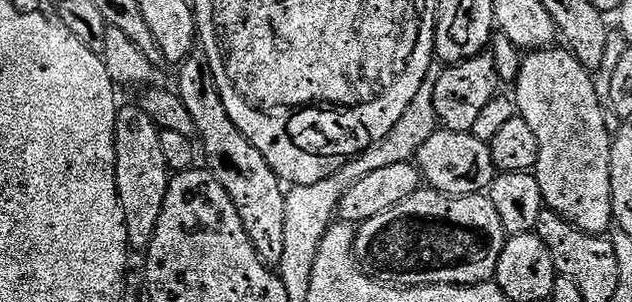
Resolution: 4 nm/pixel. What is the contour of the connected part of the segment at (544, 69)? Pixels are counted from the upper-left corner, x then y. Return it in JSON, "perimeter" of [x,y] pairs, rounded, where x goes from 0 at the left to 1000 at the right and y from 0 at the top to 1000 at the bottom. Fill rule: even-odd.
{"perimeter":[[[870,149],[839,166],[826,192],[815,278],[815,298],[818,298],[815,368],[821,391],[834,401],[834,414],[840,414],[847,440],[847,467],[853,467],[853,520],[847,576],[853,599],[856,649],[862,656],[862,685],[900,738],[908,738],[919,765],[937,778],[957,778],[972,735],[970,642],[967,639],[970,477],[967,421],[964,434],[962,414],[957,411],[959,358],[954,351],[953,318],[951,328],[945,318],[945,288],[932,248],[937,248],[934,225],[924,222],[907,185],[905,169],[892,152]]]}

